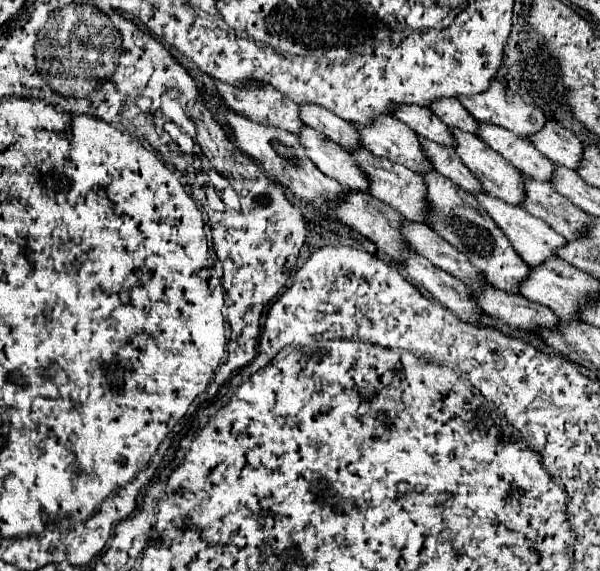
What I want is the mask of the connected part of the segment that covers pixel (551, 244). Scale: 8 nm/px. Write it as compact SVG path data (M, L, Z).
M479 193L479 195L475 195L475 199L477 199L479 205L491 215L491 219L495 221L495 225L499 225L499 229L507 235L507 239L513 243L513 249L521 255L521 259L523 259L525 263L529 263L531 267L543 263L543 261L549 259L549 257L553 257L555 251L557 251L559 247L565 245L563 235L555 233L545 221L533 217L531 213L523 211L521 207L517 207L517 205L509 205L509 203L503 203L501 199L491 197L491 195L487 195L487 193Z

